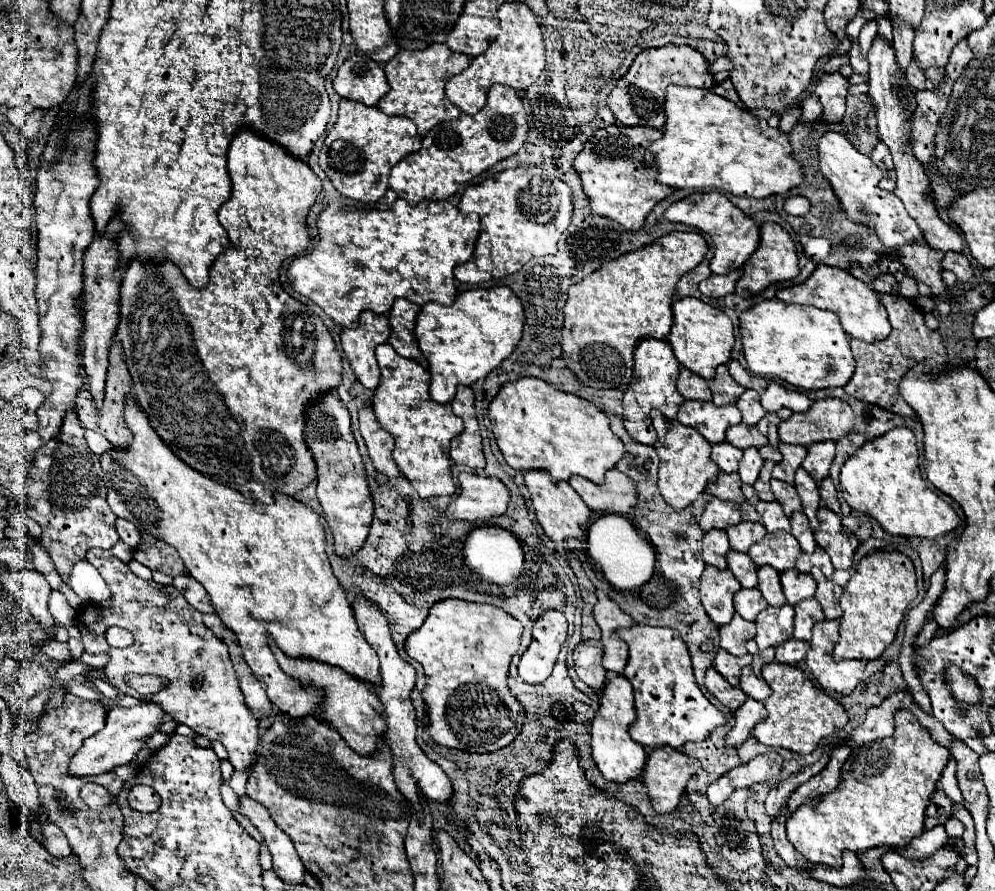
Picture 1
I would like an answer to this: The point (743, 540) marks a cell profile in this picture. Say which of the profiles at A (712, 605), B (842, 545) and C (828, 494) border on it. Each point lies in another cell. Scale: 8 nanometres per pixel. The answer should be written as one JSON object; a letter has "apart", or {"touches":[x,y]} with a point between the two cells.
{"A":"apart","B":"apart","C":"apart"}

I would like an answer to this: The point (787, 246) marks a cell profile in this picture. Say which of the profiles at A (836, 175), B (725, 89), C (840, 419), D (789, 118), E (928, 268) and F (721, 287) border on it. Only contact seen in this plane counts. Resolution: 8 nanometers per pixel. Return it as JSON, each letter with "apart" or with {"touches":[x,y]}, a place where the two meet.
{"A":"apart","B":"apart","C":"apart","D":"apart","E":"apart","F":{"touches":[737,279]}}

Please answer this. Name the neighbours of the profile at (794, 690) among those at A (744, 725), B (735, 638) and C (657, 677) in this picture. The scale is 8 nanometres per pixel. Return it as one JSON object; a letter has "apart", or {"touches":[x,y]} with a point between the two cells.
{"A":{"touches":[763,719]},"B":"apart","C":"apart"}

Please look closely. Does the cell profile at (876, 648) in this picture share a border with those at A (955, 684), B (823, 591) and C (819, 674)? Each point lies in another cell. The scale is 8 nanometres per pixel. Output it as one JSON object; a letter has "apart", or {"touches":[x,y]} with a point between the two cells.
{"A":"apart","B":{"touches":[840,604]},"C":{"touches":[835,645]}}

